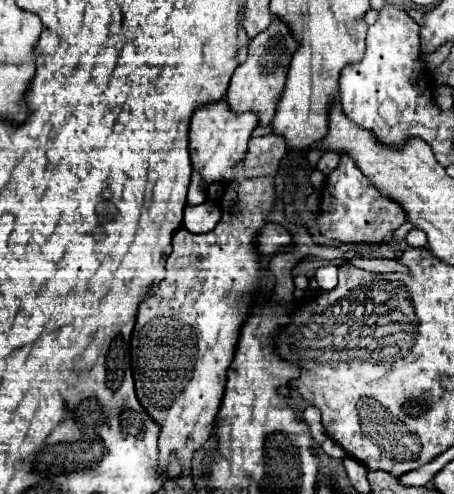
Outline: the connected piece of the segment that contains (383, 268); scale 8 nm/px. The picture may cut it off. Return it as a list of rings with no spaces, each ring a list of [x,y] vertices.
[[[354,256],[352,260],[348,260],[352,266],[356,268],[364,268],[370,272],[396,272],[396,270],[404,270],[404,266],[400,266],[396,260],[390,258],[362,258],[362,256]]]

